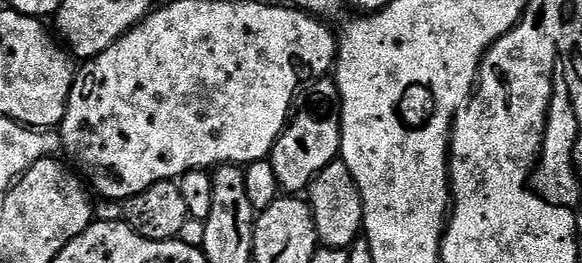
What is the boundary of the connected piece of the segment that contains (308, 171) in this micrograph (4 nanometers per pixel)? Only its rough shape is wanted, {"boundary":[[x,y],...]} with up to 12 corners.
{"boundary":[[340,89],[297,95],[272,148],[281,189],[300,194],[340,155]]}

